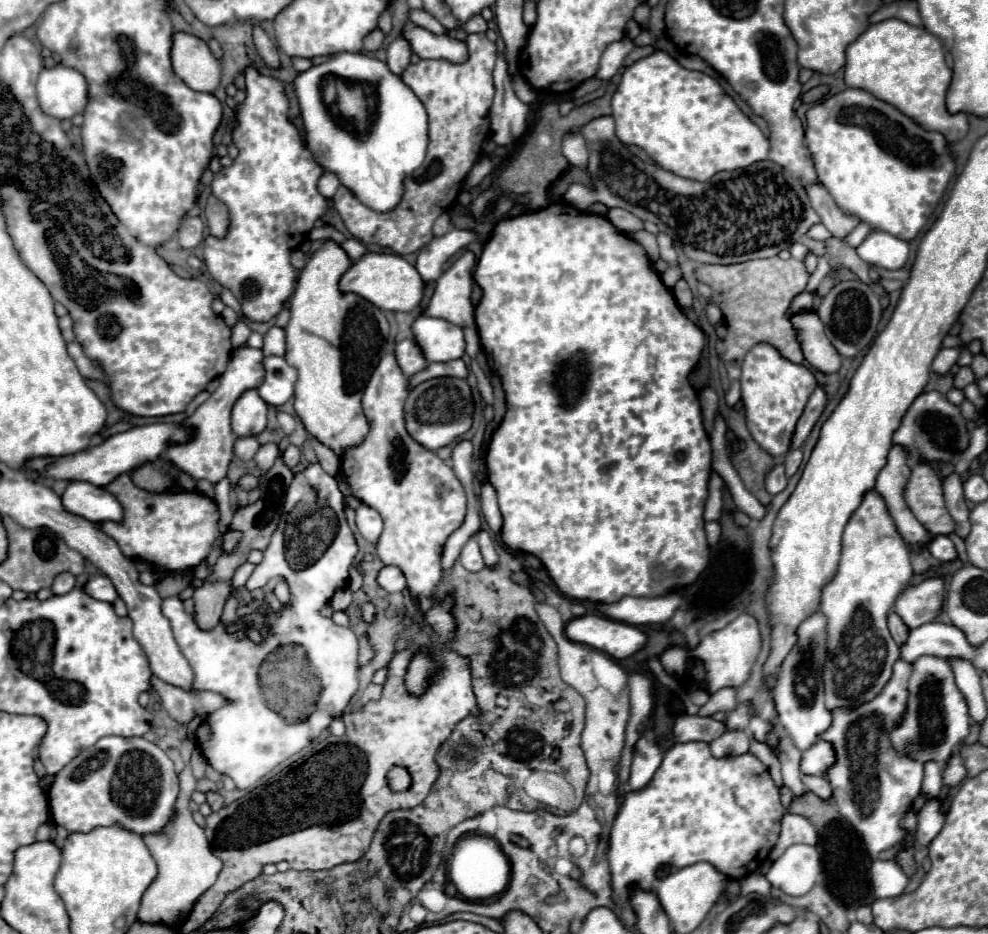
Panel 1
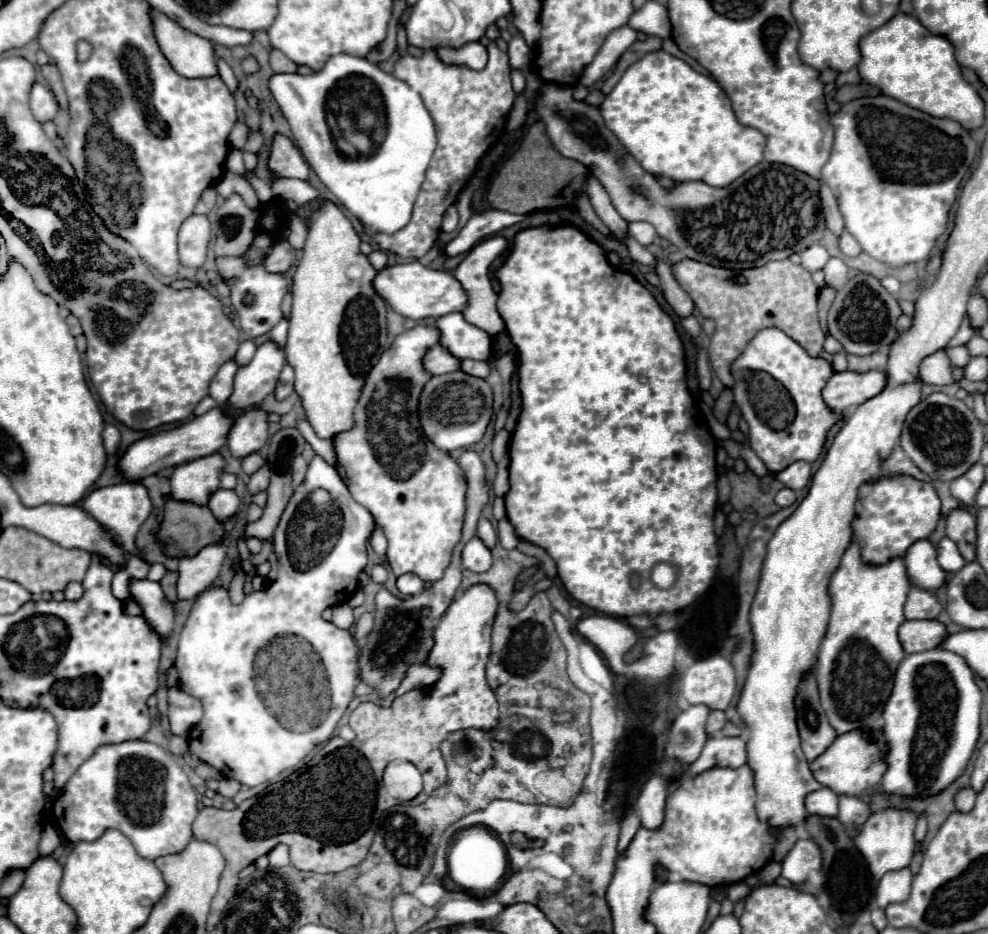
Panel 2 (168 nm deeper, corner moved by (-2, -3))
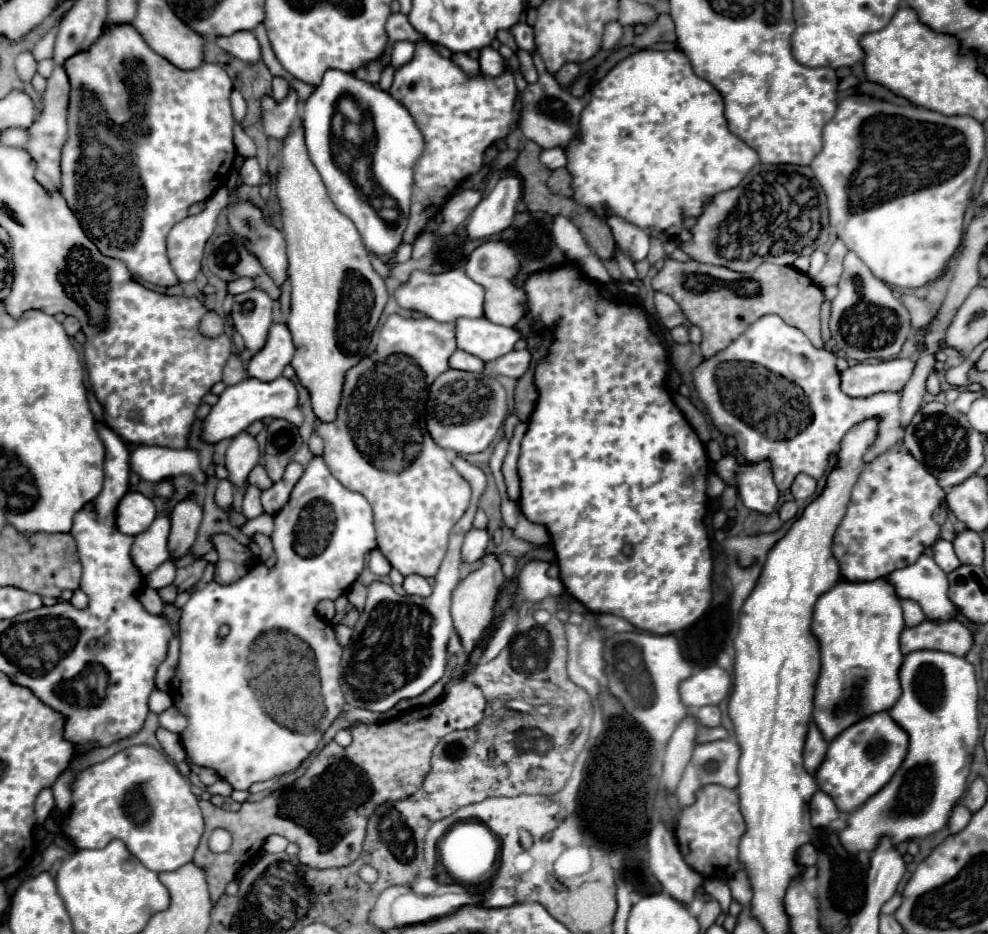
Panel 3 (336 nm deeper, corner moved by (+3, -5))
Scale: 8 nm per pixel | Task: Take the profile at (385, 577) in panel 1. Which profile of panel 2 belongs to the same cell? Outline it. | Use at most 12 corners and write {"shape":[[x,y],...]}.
{"shape":[[413,573],[397,579],[397,587],[403,595],[415,595],[425,589]]}

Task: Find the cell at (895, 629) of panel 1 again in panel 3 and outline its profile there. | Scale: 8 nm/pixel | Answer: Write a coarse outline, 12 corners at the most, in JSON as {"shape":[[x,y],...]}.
{"shape":[[922,621],[900,635],[904,655],[922,649],[964,657],[972,633],[958,621]]}

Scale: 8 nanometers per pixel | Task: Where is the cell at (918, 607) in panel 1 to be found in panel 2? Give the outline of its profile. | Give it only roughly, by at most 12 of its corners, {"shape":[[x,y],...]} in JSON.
{"shape":[[911,587],[907,619],[935,619],[941,605],[933,593]]}

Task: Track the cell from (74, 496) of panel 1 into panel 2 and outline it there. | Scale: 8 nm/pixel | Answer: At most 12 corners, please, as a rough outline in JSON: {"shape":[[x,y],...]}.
{"shape":[[145,485],[97,489],[83,509],[129,553],[151,513]]}

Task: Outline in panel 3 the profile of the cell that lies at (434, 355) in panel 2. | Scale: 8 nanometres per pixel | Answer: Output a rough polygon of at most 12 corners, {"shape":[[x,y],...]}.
{"shape":[[454,351],[448,359],[450,369],[476,371],[484,361],[464,351]]}

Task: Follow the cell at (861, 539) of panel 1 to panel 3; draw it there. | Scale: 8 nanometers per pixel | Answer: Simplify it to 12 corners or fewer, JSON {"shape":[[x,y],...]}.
{"shape":[[888,577],[818,597],[814,721],[826,741],[898,701]]}

